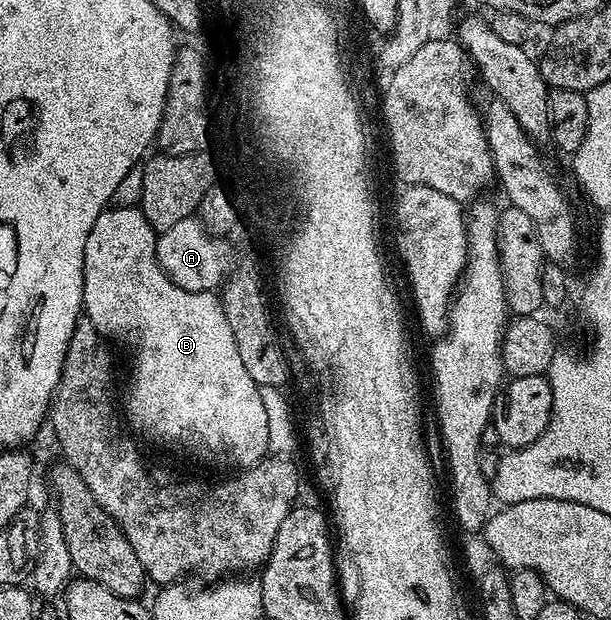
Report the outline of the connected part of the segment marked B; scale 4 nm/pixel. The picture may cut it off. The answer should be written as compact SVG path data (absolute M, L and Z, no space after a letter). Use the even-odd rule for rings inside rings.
M115 204L97 216L93 229L85 240L83 253L83 314L86 321L91 322L95 331L103 335L108 343L120 342L131 353L131 383L127 386L127 418L131 421L130 429L140 430L145 437L152 438L163 446L180 446L192 459L203 454L203 458L212 458L215 462L233 462L239 468L256 466L269 454L269 419L265 416L265 404L261 404L260 386L253 380L253 376L249 376L249 372L245 372L245 364L241 364L237 340L233 340L233 328L229 328L229 320L225 320L222 301L211 292L198 294L185 288L177 288L177 284L169 280L157 260L156 237L157 232L151 227L149 220L145 220L138 205Z

